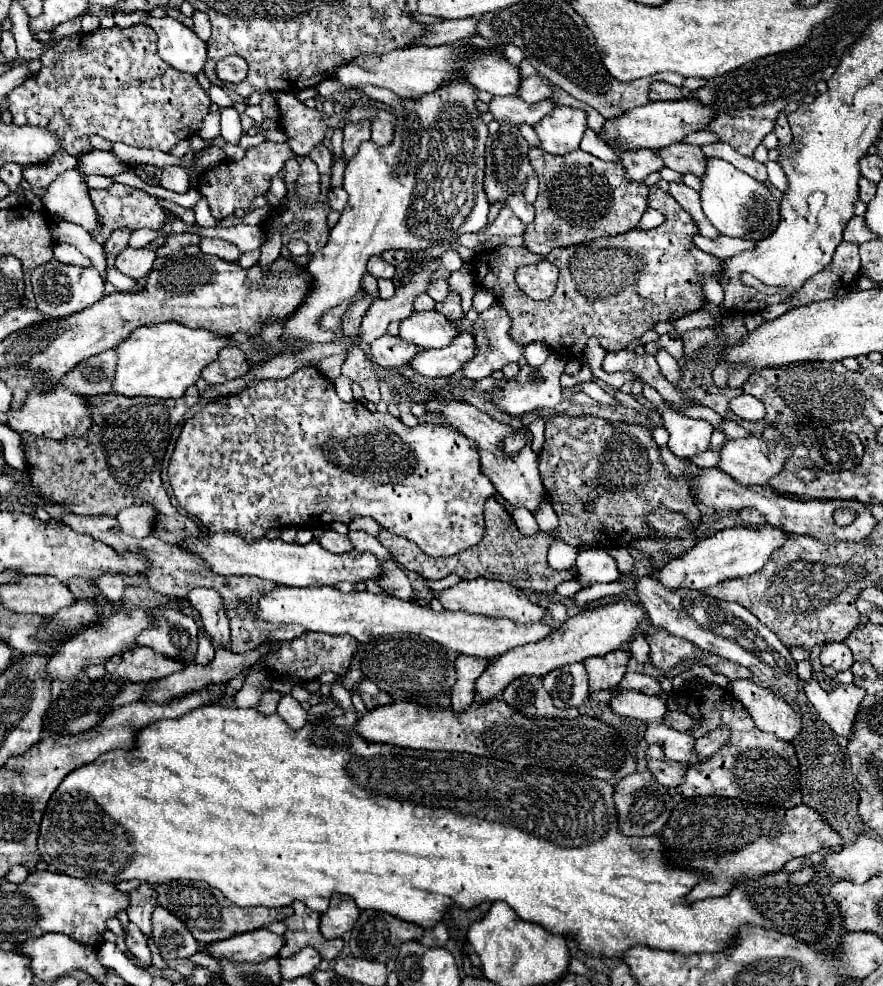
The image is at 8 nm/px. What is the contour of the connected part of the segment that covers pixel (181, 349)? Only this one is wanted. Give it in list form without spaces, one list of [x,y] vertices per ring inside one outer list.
[[[160,322],[134,330],[120,346],[118,368],[112,392],[122,396],[154,396],[154,398],[180,398],[192,386],[206,364],[218,358],[218,352],[228,346],[228,336],[210,330],[192,330],[178,322]]]

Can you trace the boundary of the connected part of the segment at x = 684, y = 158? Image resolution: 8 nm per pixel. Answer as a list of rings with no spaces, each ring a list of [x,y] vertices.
[[[676,142],[670,144],[668,148],[656,150],[656,154],[660,154],[660,158],[664,160],[664,164],[680,174],[692,172],[696,176],[704,176],[704,164],[706,158],[700,150],[700,146],[690,146],[684,142]]]

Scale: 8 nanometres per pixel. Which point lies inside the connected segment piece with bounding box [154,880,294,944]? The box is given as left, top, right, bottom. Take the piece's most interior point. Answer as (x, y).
(208, 914)

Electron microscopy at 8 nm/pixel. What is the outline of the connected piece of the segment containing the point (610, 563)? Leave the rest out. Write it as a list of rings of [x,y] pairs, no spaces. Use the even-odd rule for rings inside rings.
[[[602,548],[582,550],[576,562],[572,564],[572,570],[576,574],[576,580],[582,584],[582,588],[588,588],[598,582],[616,582],[620,578],[614,558],[608,556]]]

